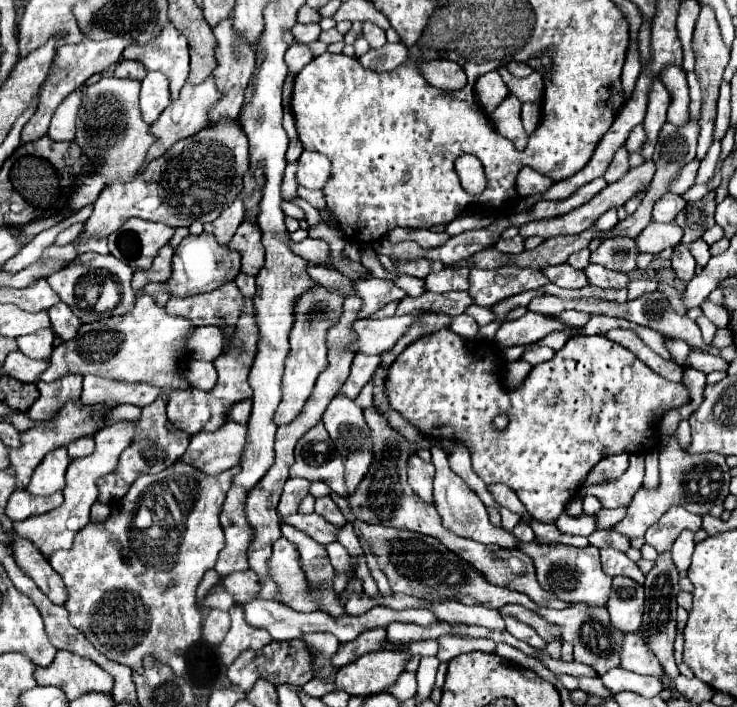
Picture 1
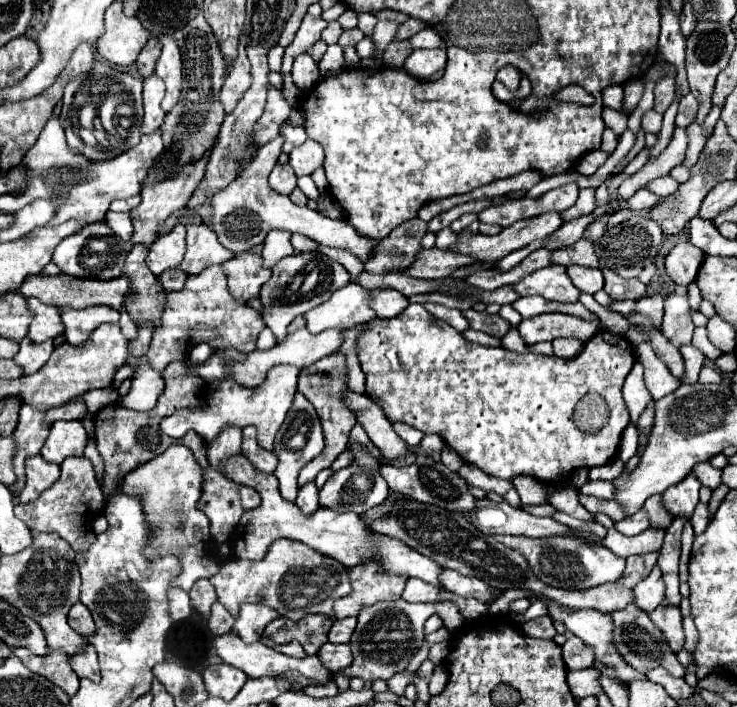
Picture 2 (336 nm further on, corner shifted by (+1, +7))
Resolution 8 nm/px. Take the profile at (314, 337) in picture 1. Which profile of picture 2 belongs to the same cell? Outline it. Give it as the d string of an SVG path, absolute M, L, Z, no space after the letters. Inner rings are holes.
M281 364L281 366L273 366L269 370L265 382L261 386L257 386L257 390L237 384L233 376L227 376L223 380L213 380L213 382L209 382L209 390L207 390L207 398L205 398L203 406L199 404L197 408L177 410L175 416L163 418L161 430L171 438L183 438L187 430L195 430L205 442L213 442L213 438L217 438L217 434L225 426L243 428L243 426L253 424L259 432L259 446L265 450L273 450L275 434L279 432L289 408L293 406L297 376L299 376L297 366Z

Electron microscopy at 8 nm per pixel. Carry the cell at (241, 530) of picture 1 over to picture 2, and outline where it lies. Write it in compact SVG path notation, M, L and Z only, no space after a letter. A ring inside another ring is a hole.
M241 454L241 458L233 458L233 462L229 462L229 466L225 466L225 474L233 482L241 482L245 486L255 488L263 498L263 502L257 508L247 510L243 514L241 522L237 524L237 530L233 534L233 552L237 558L261 560L261 558L265 558L265 554L269 552L269 548L275 540L289 538L289 540L299 540L299 542L315 548L319 554L341 562L345 568L355 568L365 562L377 562L385 574L419 578L431 586L443 588L443 584L441 584L443 568L439 564L435 564L431 558L417 554L417 550L405 546L403 542L397 542L395 538L385 538L377 532L369 532L363 526L363 522L359 520L359 516L353 512L339 514L329 508L319 508L311 516L301 514L301 510L297 510L297 506L293 502L287 504L281 498L277 478L273 474L259 472L243 454Z

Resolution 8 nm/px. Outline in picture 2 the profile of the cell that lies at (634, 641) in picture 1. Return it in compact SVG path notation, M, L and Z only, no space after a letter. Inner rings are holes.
M657 606L651 614L649 614L651 622L663 632L663 636L667 638L671 650L677 654L685 642L683 630L681 630L681 612L677 606Z

